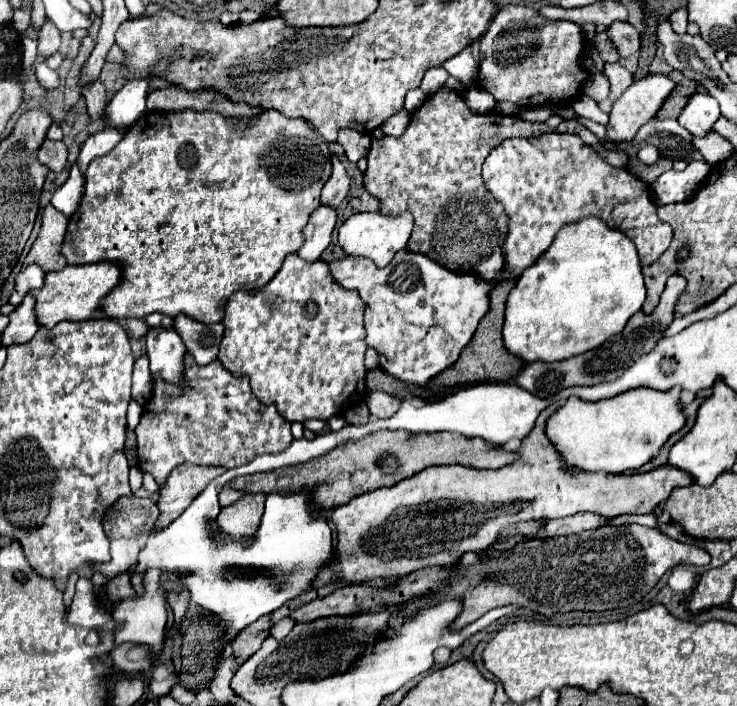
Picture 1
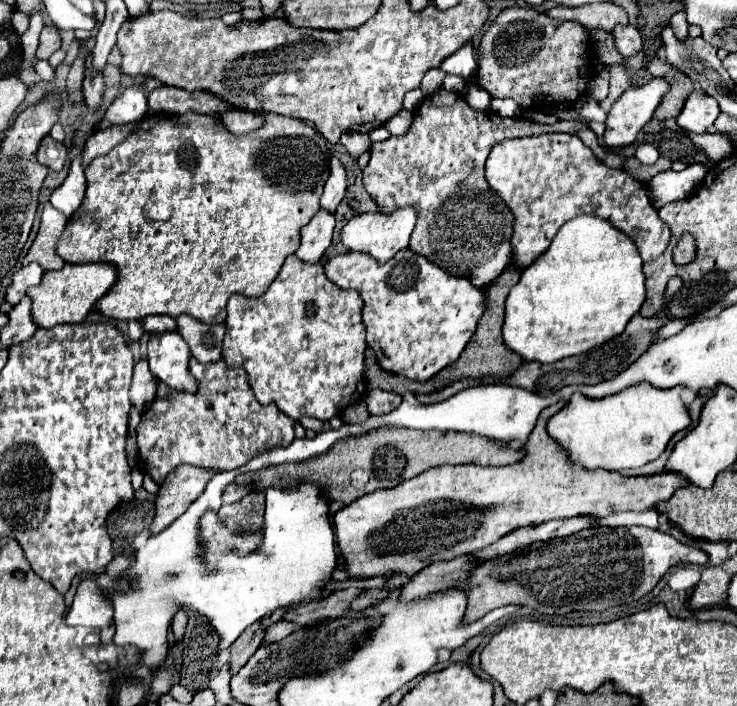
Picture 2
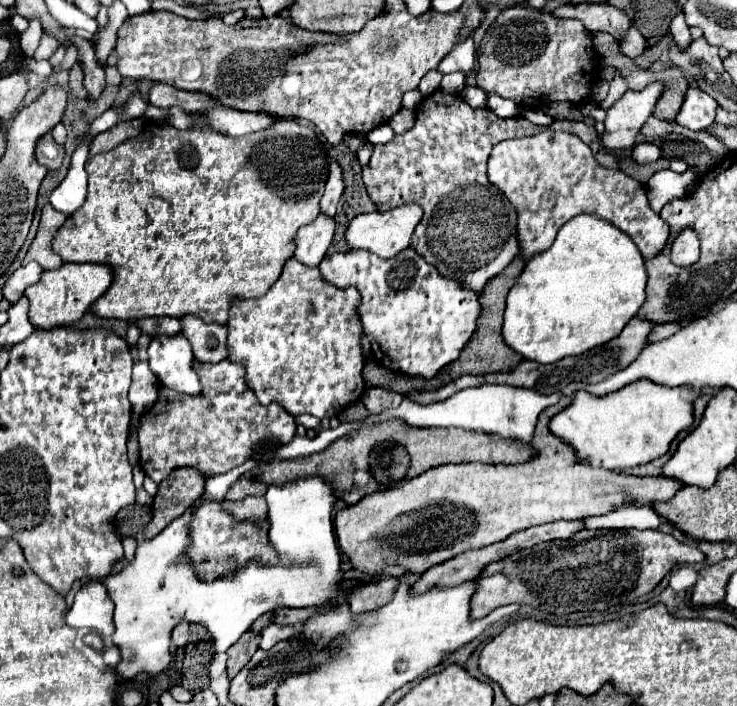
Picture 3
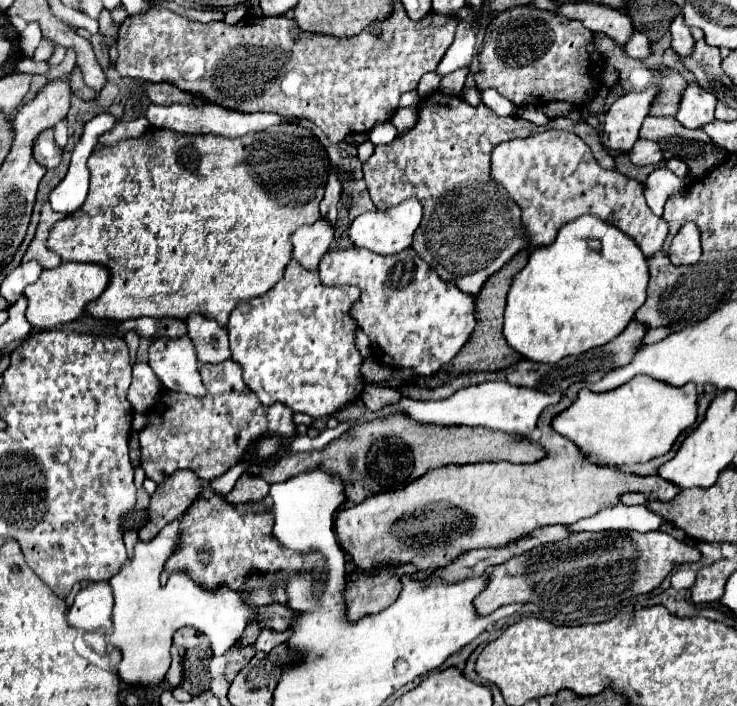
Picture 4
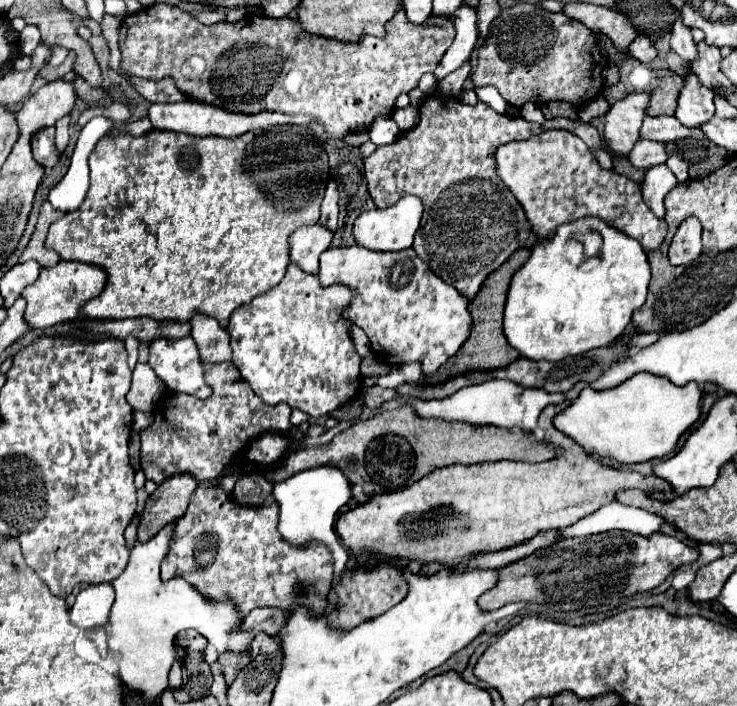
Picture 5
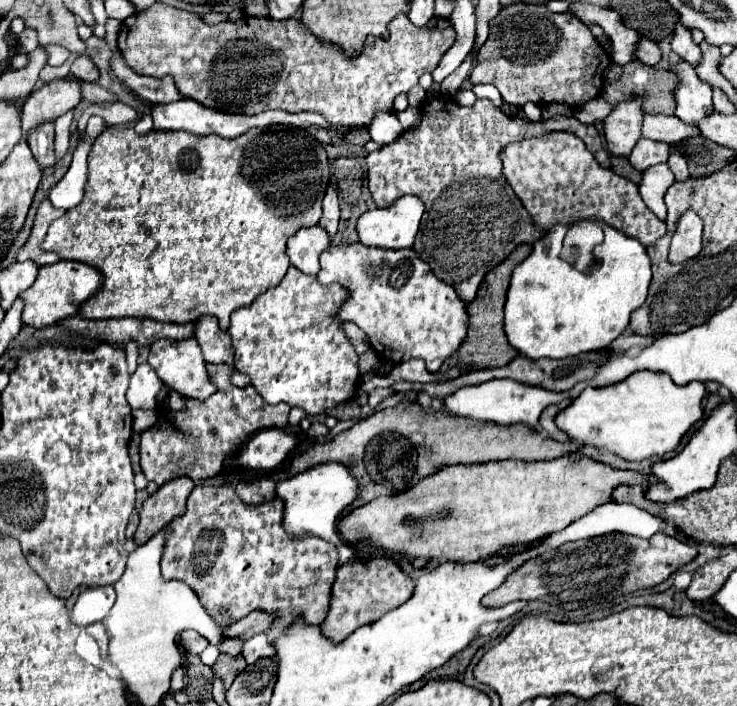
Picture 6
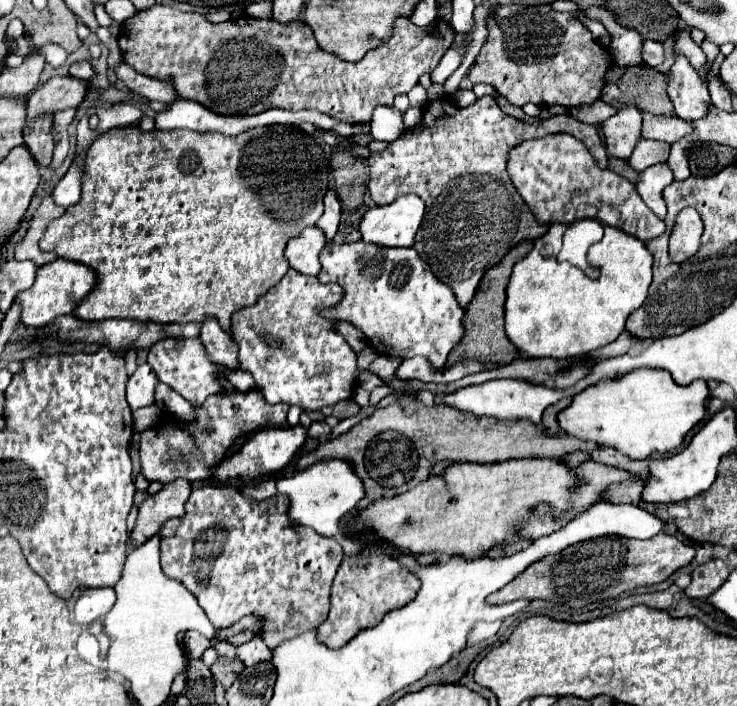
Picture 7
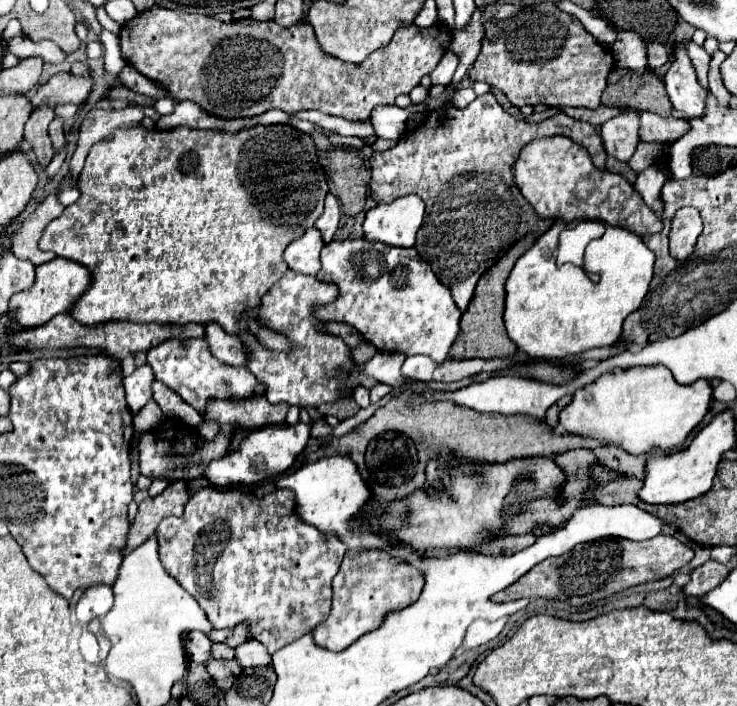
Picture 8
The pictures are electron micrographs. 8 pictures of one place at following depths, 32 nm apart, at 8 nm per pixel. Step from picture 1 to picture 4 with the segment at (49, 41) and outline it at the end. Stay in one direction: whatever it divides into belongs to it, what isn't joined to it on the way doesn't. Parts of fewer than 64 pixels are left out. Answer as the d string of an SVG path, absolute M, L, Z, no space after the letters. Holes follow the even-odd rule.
M42 40L40 42L40 46L36 48L36 52L34 52L34 56L32 56L32 60L34 62L46 62L46 60L50 60L50 56L52 56L52 52L54 52L54 42L48 42L48 40Z

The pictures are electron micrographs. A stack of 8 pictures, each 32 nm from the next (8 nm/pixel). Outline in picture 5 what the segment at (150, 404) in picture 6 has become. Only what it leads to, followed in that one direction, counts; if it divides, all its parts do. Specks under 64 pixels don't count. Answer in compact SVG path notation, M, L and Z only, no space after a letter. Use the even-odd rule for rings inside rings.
M136 364L136 370L132 372L132 386L126 396L128 404L134 410L154 410L162 392L164 384L158 380L156 372L148 364Z

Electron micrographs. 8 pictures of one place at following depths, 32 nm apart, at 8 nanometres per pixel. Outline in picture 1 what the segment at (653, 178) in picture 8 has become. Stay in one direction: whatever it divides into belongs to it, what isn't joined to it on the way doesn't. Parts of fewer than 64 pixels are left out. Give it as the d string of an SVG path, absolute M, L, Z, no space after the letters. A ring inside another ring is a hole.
M690 162L686 166L686 170L682 170L682 172L668 170L668 172L660 174L650 184L656 206L688 200L702 186L708 172L710 172L710 166L706 166L706 162Z

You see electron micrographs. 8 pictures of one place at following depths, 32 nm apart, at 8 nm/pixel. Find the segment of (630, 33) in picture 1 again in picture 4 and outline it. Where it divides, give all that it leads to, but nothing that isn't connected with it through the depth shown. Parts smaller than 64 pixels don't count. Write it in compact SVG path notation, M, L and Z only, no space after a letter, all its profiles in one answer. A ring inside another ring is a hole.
M634 32L630 42L624 46L624 52L632 58L638 58L638 60L646 60L650 54L652 54L652 48L650 48L650 42L648 38L642 34L642 32Z

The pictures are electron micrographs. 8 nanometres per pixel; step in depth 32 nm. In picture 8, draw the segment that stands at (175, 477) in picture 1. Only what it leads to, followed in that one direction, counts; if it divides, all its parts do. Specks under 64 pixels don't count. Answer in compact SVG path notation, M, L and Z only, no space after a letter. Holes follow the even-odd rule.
M184 480L172 482L156 498L146 498L138 506L138 514L136 514L134 522L130 524L126 546L124 546L124 554L128 554L130 550L138 548L144 540L148 540L156 532L156 526L160 524L162 518L166 518L170 514L180 516L180 512L184 512L184 504L186 502L188 502L188 490L186 490L186 482Z

